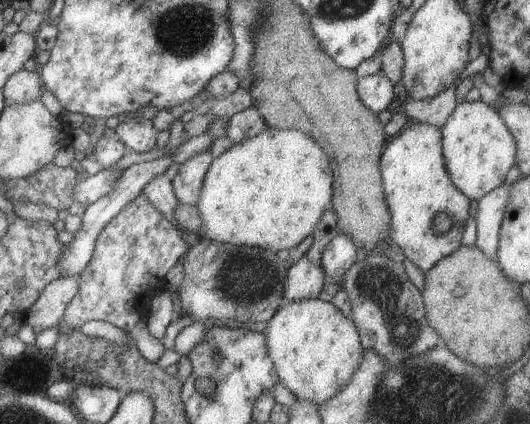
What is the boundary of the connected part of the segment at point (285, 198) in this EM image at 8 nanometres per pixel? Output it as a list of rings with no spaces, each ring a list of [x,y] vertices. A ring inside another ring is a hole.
[[[267,127],[263,132],[252,136],[252,138],[246,138],[242,142],[238,142],[238,144],[232,143],[232,146],[228,150],[222,152],[222,154],[210,162],[210,166],[208,166],[208,170],[204,174],[202,188],[200,188],[200,196],[198,196],[195,205],[198,214],[200,214],[202,226],[200,226],[200,230],[196,234],[199,237],[208,238],[219,243],[236,244],[236,246],[242,246],[244,244],[244,247],[266,248],[266,250],[270,250],[271,252],[279,252],[293,248],[302,242],[304,236],[311,235],[312,230],[314,230],[316,224],[322,217],[322,212],[330,208],[332,201],[332,174],[330,170],[328,158],[322,152],[322,148],[310,136],[306,136],[304,132],[298,132],[298,130]]]

